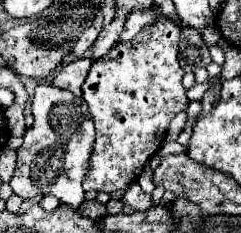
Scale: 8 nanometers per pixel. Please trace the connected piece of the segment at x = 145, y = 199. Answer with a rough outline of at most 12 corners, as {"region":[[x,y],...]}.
{"region":[[137,182],[127,188],[123,202],[133,210],[155,206],[151,194],[145,194]]}

